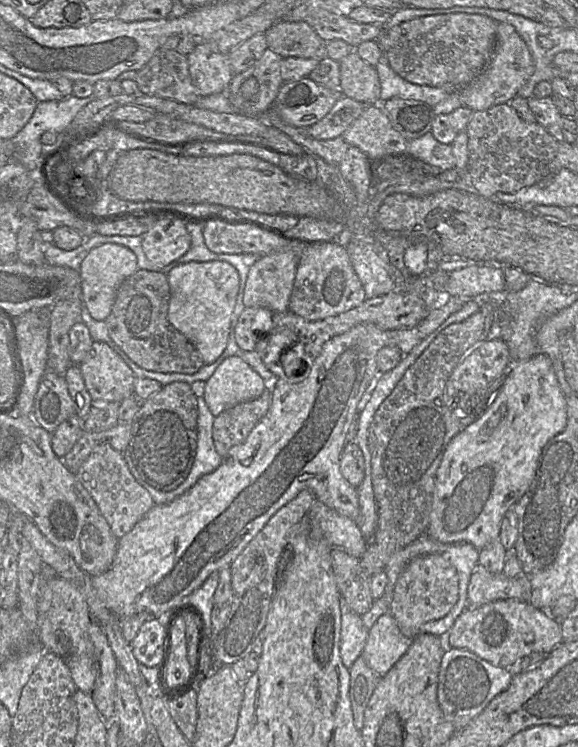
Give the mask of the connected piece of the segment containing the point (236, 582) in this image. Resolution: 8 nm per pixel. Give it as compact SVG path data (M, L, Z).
M300 491L270 518L230 565L232 602L223 629L211 641L210 650L215 662L231 666L252 652L254 642L266 624L275 592L279 558L287 545L290 531L307 515L315 500L312 491Z

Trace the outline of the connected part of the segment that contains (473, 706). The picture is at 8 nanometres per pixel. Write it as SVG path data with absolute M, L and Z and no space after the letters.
M449 648L445 651L438 674L437 701L455 731L463 729L487 705L510 685L512 674L506 669L492 665L466 649Z

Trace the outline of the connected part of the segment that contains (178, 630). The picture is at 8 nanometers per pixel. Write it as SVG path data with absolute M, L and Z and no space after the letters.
M178 618L171 630L171 651L166 667L166 681L172 687L185 684L192 674L192 661L187 651L186 624Z

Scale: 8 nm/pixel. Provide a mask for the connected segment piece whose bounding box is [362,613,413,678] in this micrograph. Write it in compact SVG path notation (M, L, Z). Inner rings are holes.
M386 613L369 630L362 656L366 664L383 678L408 651L412 640L400 631L390 613Z

